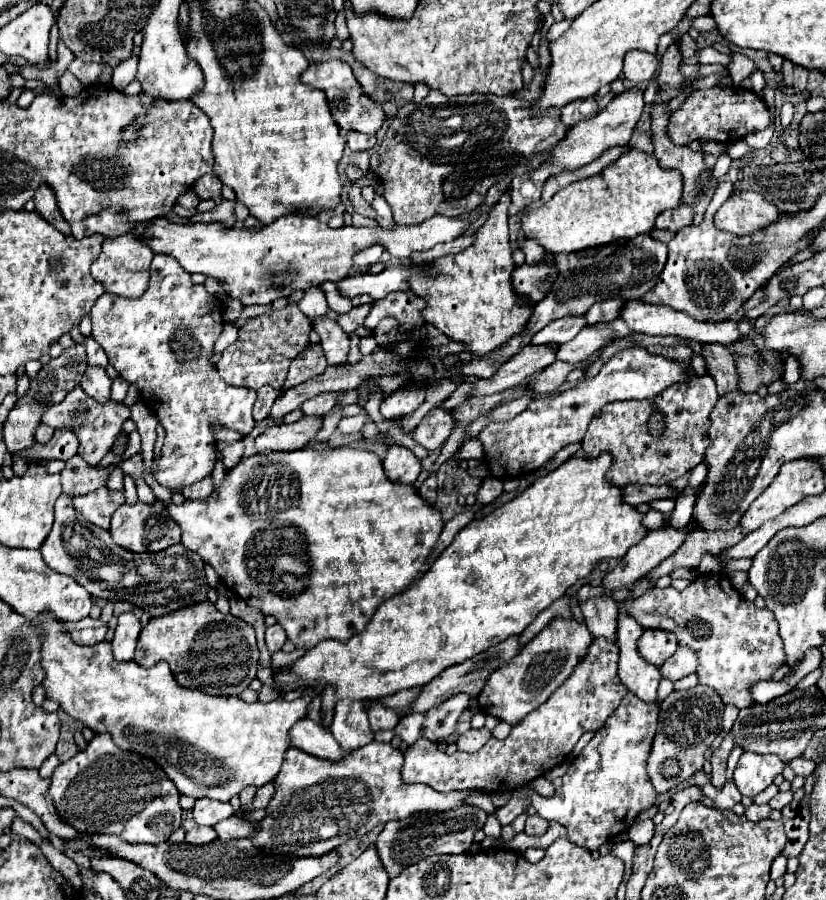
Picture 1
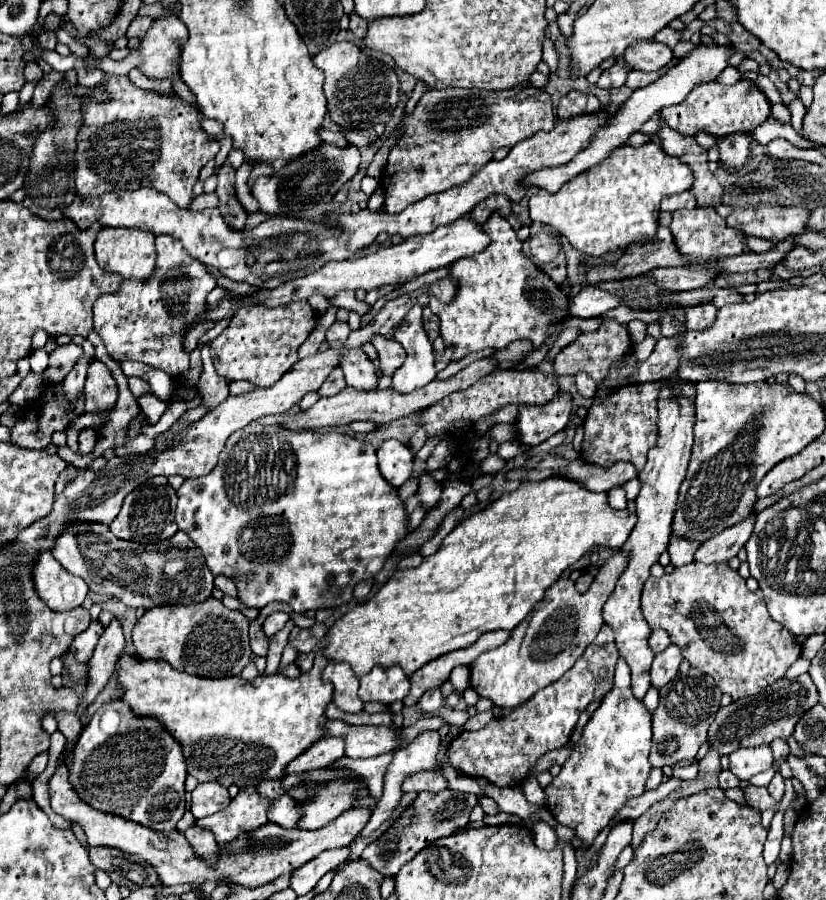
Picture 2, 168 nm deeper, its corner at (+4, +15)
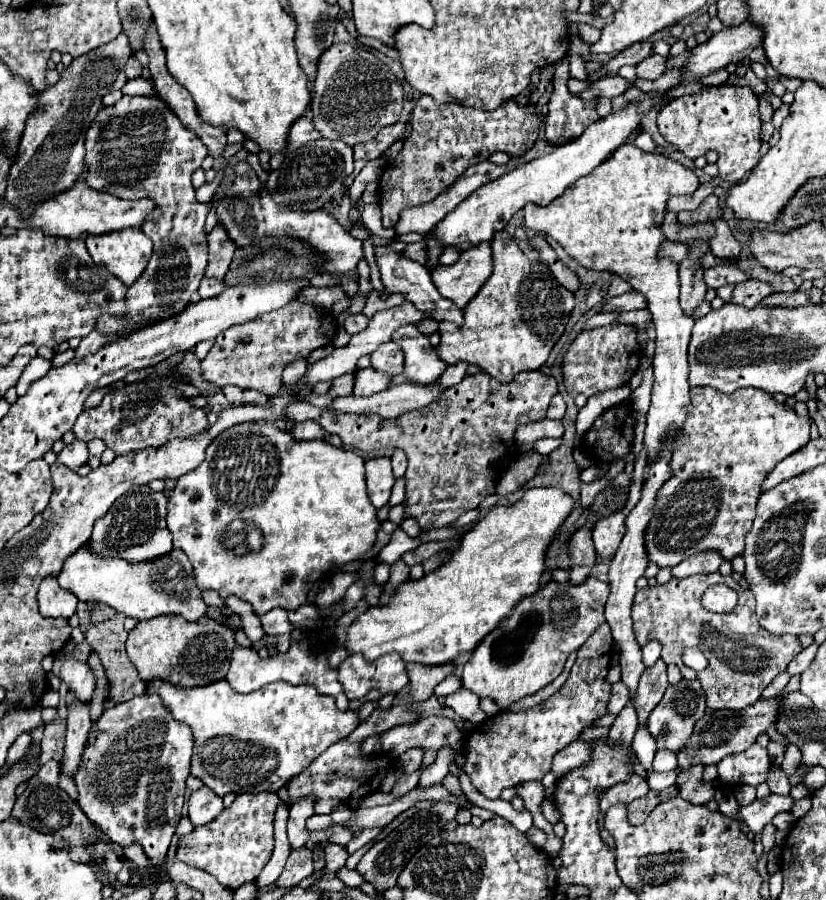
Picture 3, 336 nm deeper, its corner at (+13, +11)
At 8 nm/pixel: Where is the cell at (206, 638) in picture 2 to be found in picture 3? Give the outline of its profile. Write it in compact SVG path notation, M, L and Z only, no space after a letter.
M155 617L139 621L127 639L127 655L135 663L139 677L145 683L161 679L175 687L203 687L221 681L229 669L233 647L233 631L209 617L201 617L193 623L183 617Z

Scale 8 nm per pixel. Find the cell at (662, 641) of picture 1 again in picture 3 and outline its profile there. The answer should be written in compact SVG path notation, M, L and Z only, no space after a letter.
M649 641L645 647L643 647L643 663L645 667L651 667L661 655L661 643L659 641Z

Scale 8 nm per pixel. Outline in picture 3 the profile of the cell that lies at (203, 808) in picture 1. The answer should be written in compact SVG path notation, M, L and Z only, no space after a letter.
M201 787L189 797L189 819L195 827L213 821L223 811L223 799L209 787Z

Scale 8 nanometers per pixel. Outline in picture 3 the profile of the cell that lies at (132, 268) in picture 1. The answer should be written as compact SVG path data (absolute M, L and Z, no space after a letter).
M141 229L87 235L85 243L93 261L125 281L127 287L141 277L153 251L151 239Z

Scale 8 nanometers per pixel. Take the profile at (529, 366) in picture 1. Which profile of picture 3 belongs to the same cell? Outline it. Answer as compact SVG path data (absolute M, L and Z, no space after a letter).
M403 383L397 387L391 387L387 391L381 391L373 397L337 397L331 409L345 411L345 413L377 413L383 419L397 417L405 411L423 409L431 401L437 399L441 389L437 385L415 385L415 383Z

